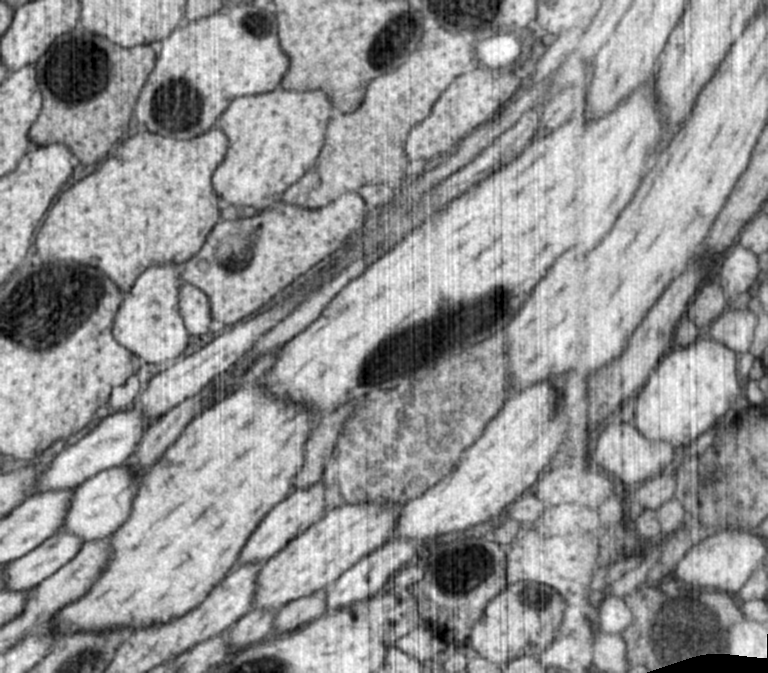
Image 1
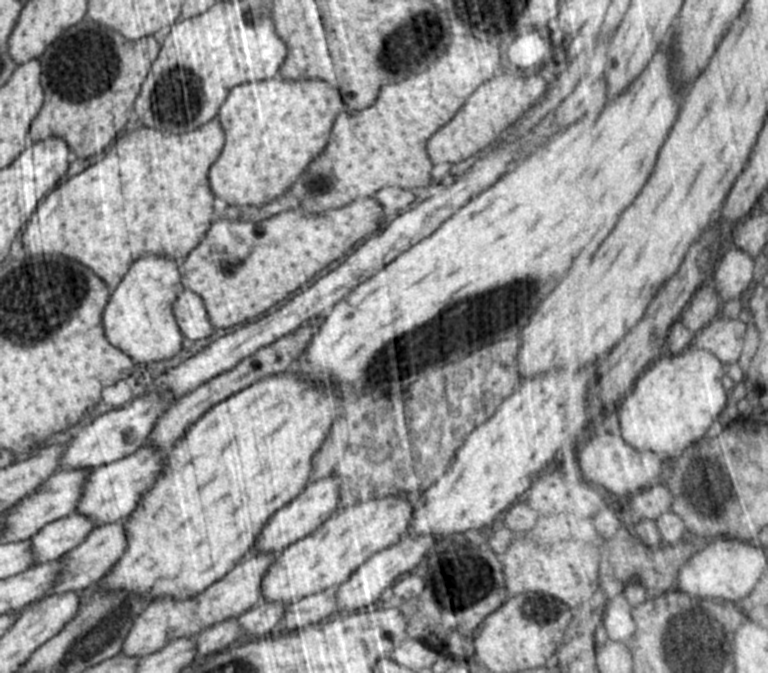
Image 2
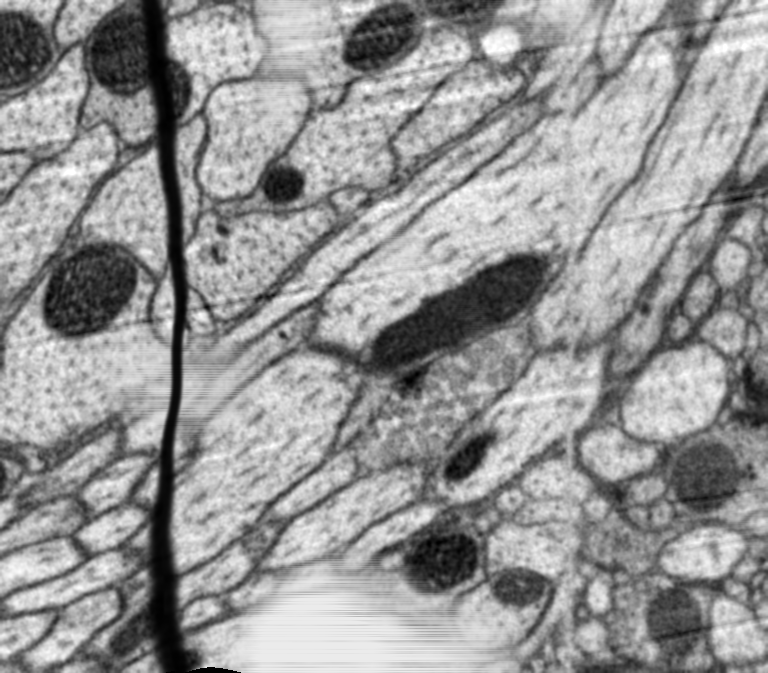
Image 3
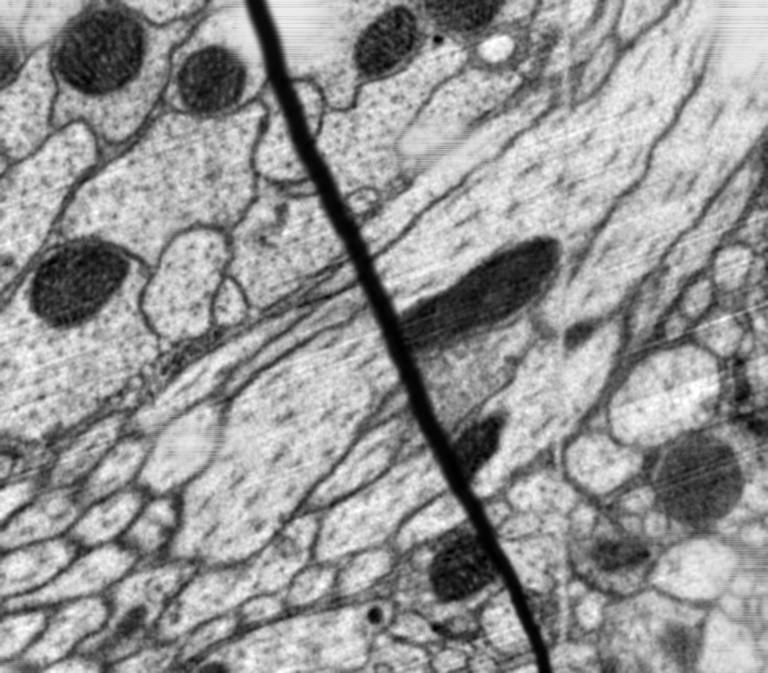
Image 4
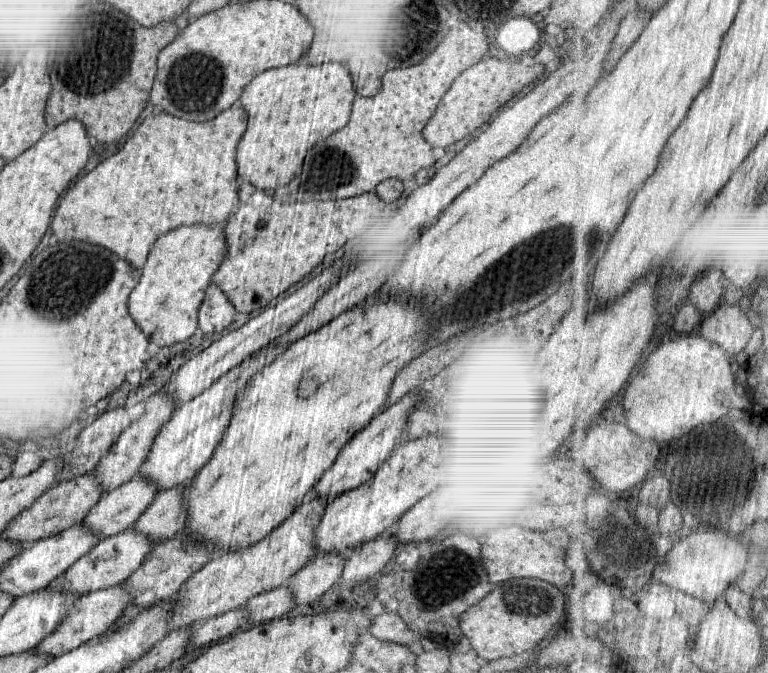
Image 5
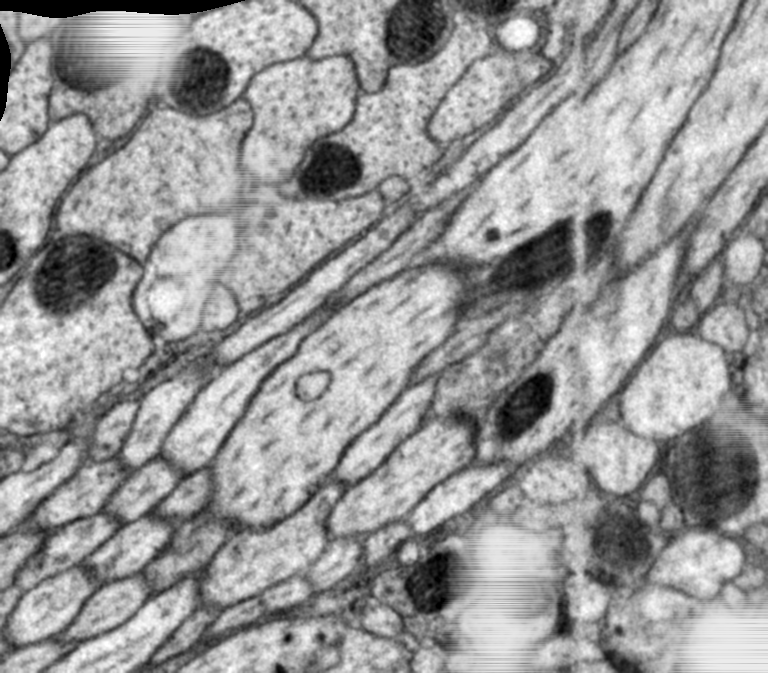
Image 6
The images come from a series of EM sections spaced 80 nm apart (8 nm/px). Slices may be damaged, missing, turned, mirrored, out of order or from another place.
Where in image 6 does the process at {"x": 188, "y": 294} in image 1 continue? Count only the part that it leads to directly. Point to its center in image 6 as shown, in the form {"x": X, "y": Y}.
{"x": 221, "y": 311}

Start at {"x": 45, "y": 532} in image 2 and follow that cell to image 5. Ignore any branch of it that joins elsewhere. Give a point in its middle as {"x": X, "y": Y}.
{"x": 116, "y": 510}

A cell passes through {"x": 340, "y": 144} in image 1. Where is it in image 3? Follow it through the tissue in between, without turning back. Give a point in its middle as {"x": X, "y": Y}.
{"x": 339, "y": 148}

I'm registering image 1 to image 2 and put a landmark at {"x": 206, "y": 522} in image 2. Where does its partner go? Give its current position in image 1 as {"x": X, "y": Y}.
{"x": 208, "y": 522}

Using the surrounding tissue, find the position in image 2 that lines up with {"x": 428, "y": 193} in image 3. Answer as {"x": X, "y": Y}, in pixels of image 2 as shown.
{"x": 466, "y": 194}

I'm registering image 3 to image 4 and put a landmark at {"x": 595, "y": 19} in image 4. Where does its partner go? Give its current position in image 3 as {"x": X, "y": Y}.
{"x": 591, "y": 17}

